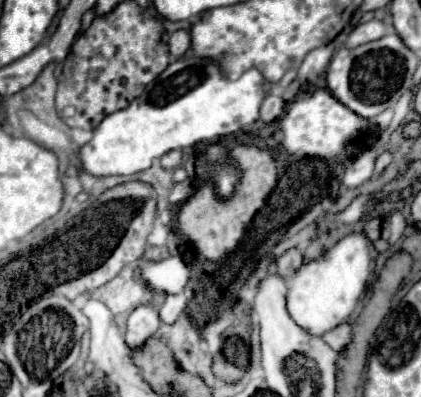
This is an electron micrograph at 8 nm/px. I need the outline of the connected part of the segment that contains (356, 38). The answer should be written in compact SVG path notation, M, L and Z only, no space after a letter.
M370 20L370 22L364 22L364 24L358 24L348 40L346 40L346 48L356 48L356 46L362 46L366 42L372 42L372 40L378 40L386 34L386 24L380 22L380 20Z

